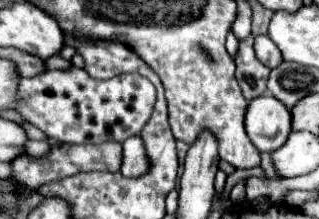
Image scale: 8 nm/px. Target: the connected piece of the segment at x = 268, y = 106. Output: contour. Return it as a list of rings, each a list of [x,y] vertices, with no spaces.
[[[272,96],[250,100],[244,126],[252,144],[260,152],[278,150],[290,134],[290,110]]]

